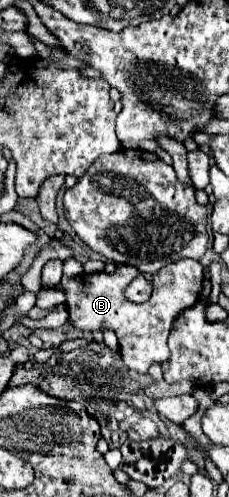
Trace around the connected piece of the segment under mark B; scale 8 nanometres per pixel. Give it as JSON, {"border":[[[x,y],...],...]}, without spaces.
{"border":[[[184,258],[182,262],[172,262],[168,266],[164,266],[158,274],[152,276],[152,296],[148,302],[142,302],[142,304],[132,304],[124,298],[124,290],[126,286],[138,276],[138,270],[132,268],[132,266],[118,266],[112,274],[106,274],[106,272],[96,272],[96,274],[80,274],[76,278],[68,278],[68,276],[62,276],[60,280],[60,286],[56,286],[56,290],[62,290],[66,294],[66,310],[68,310],[68,322],[74,326],[74,328],[80,328],[80,330],[86,330],[86,332],[96,332],[96,330],[114,330],[116,336],[118,336],[118,344],[120,344],[120,354],[124,358],[124,362],[128,364],[130,370],[136,370],[140,374],[146,374],[150,364],[152,362],[158,362],[162,364],[170,350],[168,350],[168,334],[174,326],[174,320],[176,316],[184,310],[184,308],[190,308],[198,302],[198,294],[202,290],[202,282],[204,282],[204,266],[198,262],[198,260],[190,260],[190,258]]]}

